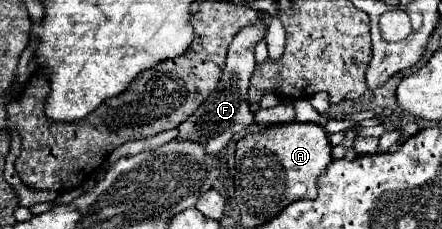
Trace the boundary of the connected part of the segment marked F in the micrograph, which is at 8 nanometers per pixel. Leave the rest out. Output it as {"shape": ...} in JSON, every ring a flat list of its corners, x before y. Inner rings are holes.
{"shape":[[259,17,255,23,243,27,231,41,227,49,227,61,219,79,219,87,201,103,201,107,179,125,179,139,205,139,205,149,211,155,217,155,225,149,225,145,231,141,231,137,245,127,249,127,255,121,255,115,251,113,251,105,247,101,249,93,249,81,255,69,255,45,265,37,265,23]]}

